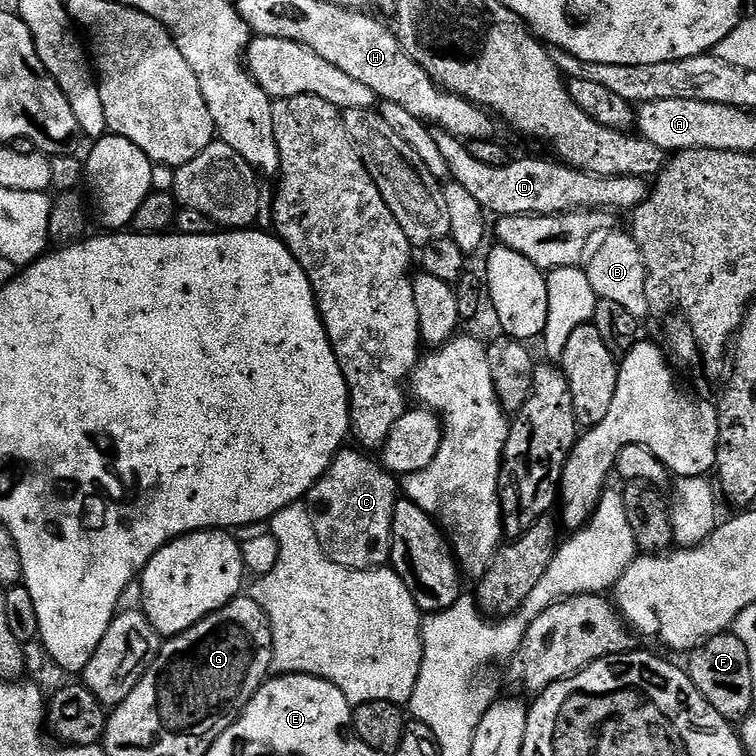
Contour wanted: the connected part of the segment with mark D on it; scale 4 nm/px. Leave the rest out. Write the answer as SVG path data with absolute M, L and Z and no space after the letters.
M440 130L435 133L439 153L449 166L450 177L455 183L466 190L466 194L473 198L484 207L485 213L493 217L502 216L562 216L565 212L579 212L581 210L605 210L613 208L616 212L631 213L644 203L650 191L649 185L643 180L633 176L619 176L618 178L605 178L604 176L591 176L588 172L580 172L577 168L569 168L563 162L552 160L513 160L500 165L487 164L470 156L465 141L451 136L449 132Z

